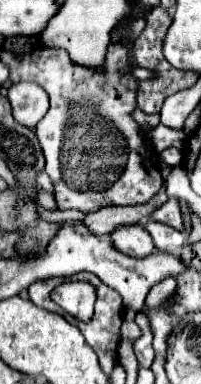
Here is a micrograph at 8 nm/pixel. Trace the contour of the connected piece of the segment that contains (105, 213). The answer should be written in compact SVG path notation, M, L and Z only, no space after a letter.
M162 189L156 197L152 197L152 201L148 201L144 205L138 205L138 207L106 207L106 209L100 209L92 215L88 213L82 219L82 223L94 235L108 235L112 229L116 229L120 225L134 225L136 221L148 219L166 201L168 201L168 195Z

